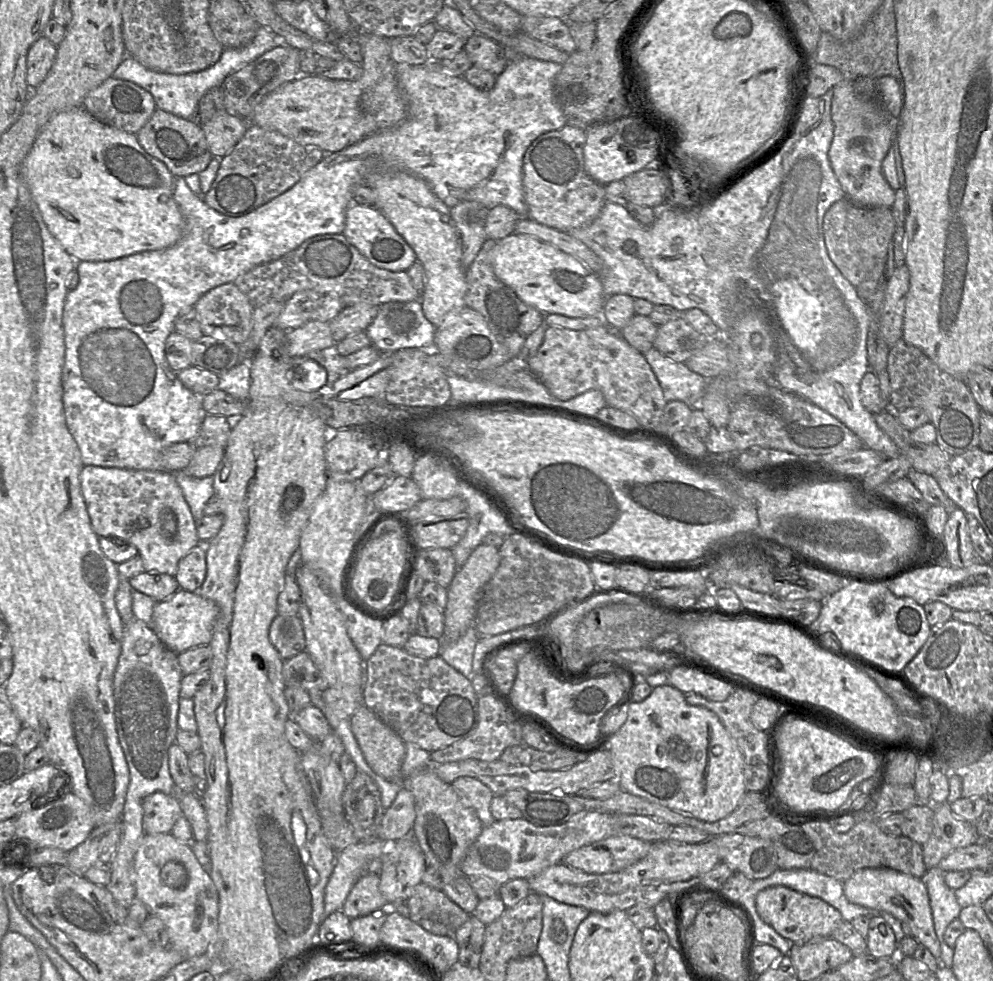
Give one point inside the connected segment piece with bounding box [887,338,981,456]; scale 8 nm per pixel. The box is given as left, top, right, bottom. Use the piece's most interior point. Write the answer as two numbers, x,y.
916,381

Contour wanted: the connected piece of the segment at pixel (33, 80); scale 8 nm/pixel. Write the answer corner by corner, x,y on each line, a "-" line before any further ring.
41,36
27,54
26,82
30,88
38,87
51,70
57,54
57,46

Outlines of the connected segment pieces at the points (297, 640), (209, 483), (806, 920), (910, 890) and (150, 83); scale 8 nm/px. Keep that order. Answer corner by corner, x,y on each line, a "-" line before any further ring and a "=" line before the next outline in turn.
278,614
270,625
269,640
284,660
306,652
305,634
299,615
=
182,471
172,473
189,505
195,522
200,520
205,516
203,511
206,503
215,495
213,477
195,478
185,475
=
782,886
761,890
756,896
755,907
761,920
791,943
828,938
842,922
846,922
840,912
825,901
=
864,868
843,882
847,900
866,908
885,911
907,925
910,936
940,959
941,946
934,929
928,891
921,879
888,868
=
259,27
254,39
241,48
224,49
219,60
205,70
188,74
168,74
145,68
130,56
125,56
112,74
113,78
133,82
149,92
154,99
156,108
187,120
197,121
200,99
211,89
220,87
231,74
243,69
264,53
282,43
282,38
267,27

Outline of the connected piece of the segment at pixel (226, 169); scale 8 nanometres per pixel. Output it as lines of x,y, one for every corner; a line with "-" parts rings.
248,124
241,140
222,157
210,190
202,196
203,201
226,216
246,215
295,185
325,154
317,147
301,145
275,130

